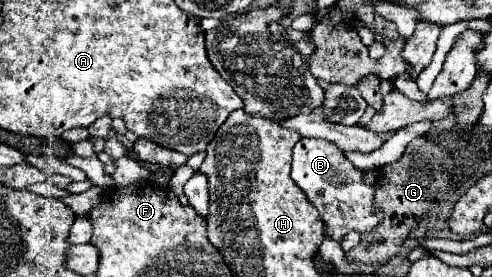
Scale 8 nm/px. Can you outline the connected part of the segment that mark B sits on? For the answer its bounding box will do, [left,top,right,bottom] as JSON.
[291,137,383,241]

